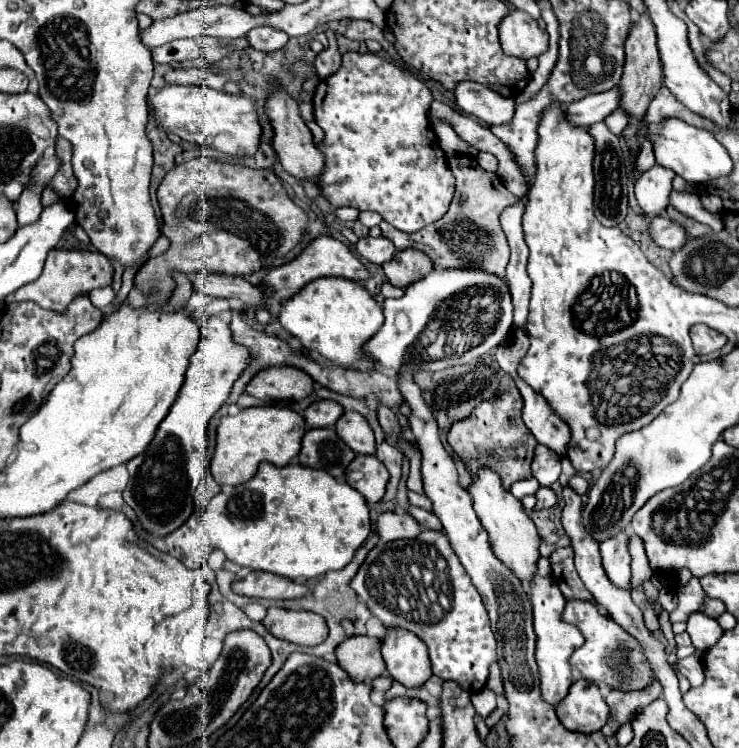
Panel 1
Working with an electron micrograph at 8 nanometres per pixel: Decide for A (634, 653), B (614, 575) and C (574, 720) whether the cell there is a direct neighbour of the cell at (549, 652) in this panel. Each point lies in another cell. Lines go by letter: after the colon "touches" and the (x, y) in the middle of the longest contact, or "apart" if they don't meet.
A: touches (579, 631)
B: apart
C: touches (567, 692)

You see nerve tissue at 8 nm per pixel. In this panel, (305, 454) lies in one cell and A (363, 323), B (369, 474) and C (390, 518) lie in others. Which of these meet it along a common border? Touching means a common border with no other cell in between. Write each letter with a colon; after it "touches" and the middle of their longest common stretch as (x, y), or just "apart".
A: apart
B: touches (348, 466)
C: apart

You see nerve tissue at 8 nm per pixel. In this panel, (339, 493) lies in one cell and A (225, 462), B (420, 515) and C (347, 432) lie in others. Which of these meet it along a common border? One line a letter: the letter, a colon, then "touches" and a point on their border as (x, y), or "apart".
A: touches (258, 467)
B: apart
C: apart

